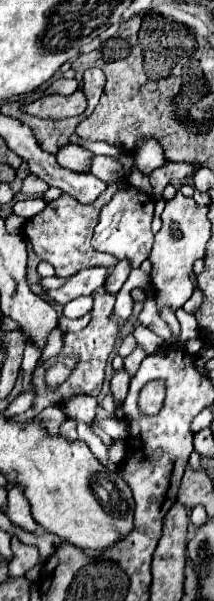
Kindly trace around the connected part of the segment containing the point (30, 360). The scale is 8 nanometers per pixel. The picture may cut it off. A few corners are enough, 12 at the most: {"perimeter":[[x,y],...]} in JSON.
{"perimeter":[[27,338],[25,360],[21,366],[23,386],[31,386],[31,374],[41,358],[37,344]]}

